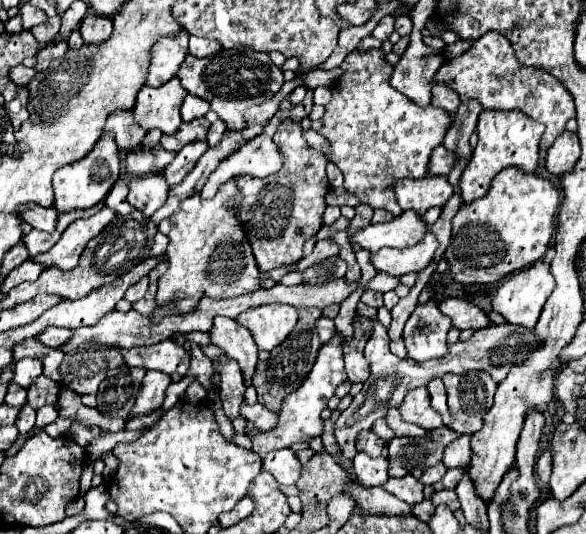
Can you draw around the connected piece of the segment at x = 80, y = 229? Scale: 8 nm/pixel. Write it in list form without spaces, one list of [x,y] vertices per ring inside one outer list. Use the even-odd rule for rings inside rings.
[[[102,208],[96,212],[92,218],[86,220],[76,220],[72,222],[60,236],[60,240],[48,250],[42,252],[34,258],[34,262],[46,266],[46,268],[60,268],[60,270],[72,270],[74,264],[78,262],[82,250],[86,248],[88,240],[94,238],[104,230],[106,224],[110,224],[116,218],[116,212],[110,208]]]

